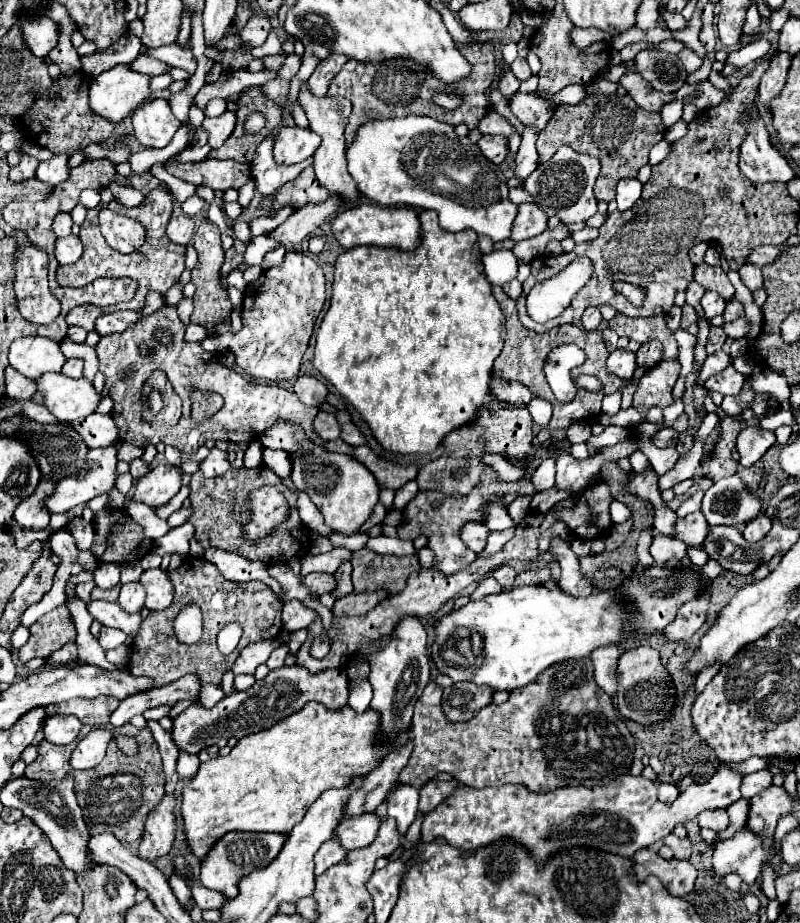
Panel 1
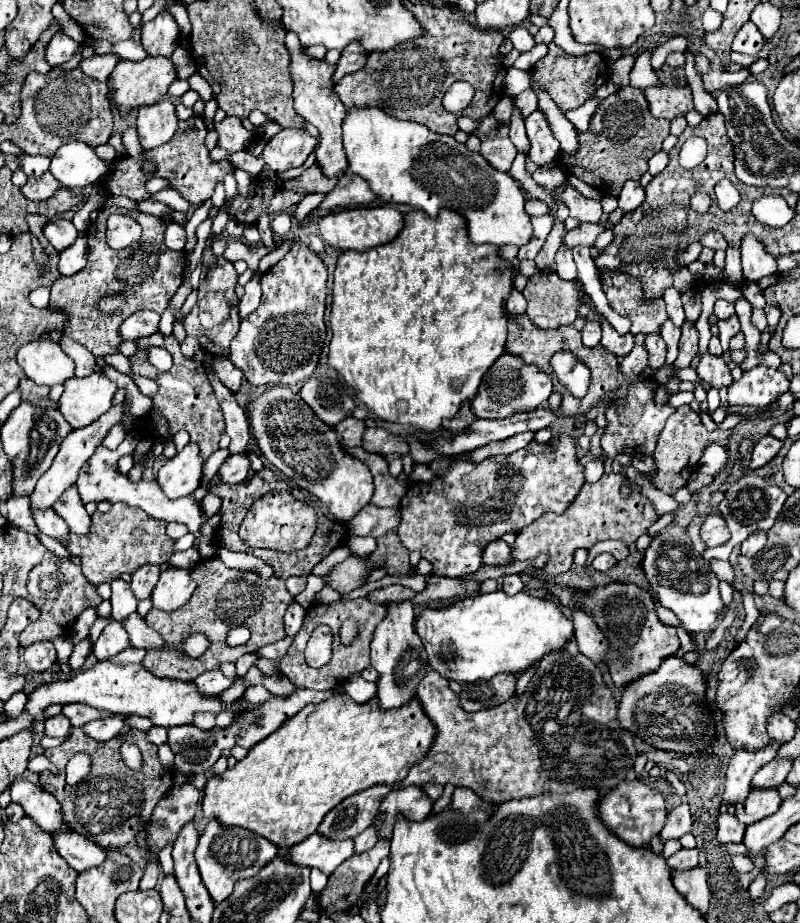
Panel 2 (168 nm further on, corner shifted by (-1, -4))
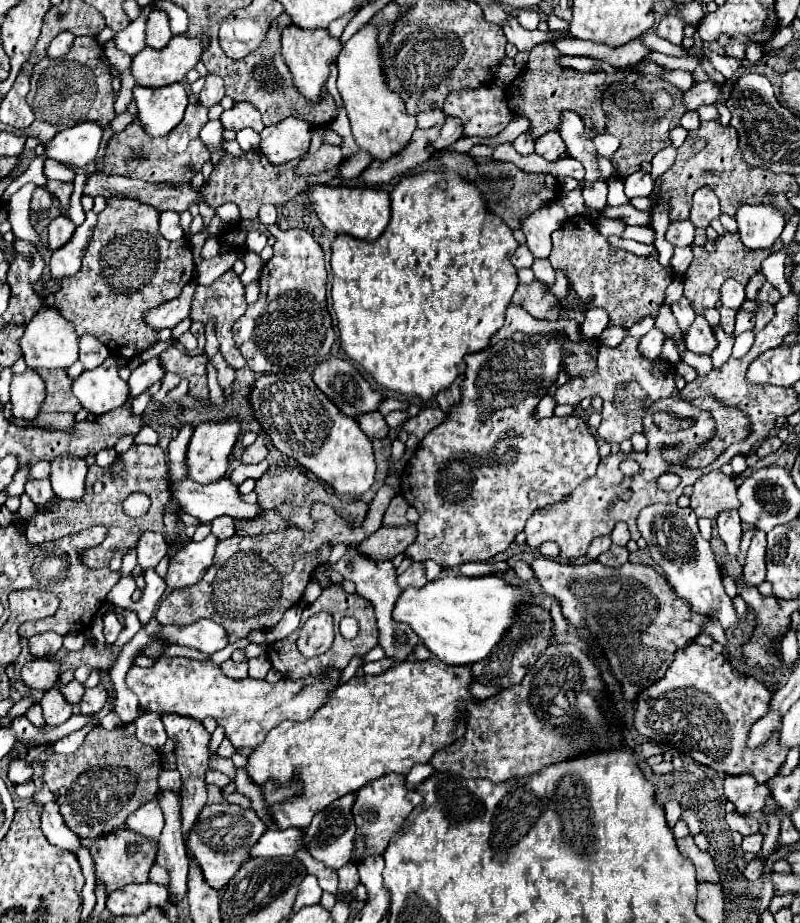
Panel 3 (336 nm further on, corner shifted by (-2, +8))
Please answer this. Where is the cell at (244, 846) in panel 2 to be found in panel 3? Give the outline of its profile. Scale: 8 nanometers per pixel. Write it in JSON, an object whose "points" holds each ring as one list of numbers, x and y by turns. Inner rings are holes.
{"points":[[213,804,205,806,199,814,195,828,189,832,187,848,197,858,205,882,215,890,221,890,245,864,245,860,249,860,251,848,265,834,265,830,267,826,261,822,255,810,241,808,239,804]]}

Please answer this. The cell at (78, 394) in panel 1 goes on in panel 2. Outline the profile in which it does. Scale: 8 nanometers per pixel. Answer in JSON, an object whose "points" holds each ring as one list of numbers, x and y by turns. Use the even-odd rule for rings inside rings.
{"points":[[92,372,86,378,70,378,64,382,58,410,70,426,84,428,110,410,116,390,116,382,102,376,102,372]]}

